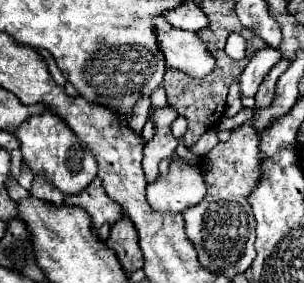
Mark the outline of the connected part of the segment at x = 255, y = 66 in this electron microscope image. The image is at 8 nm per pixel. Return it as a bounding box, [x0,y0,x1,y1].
[239,47,283,97]

